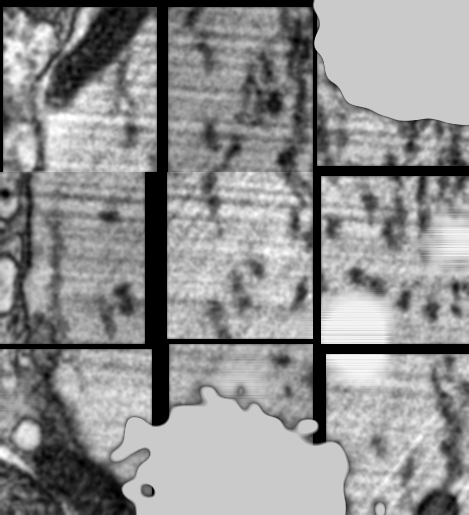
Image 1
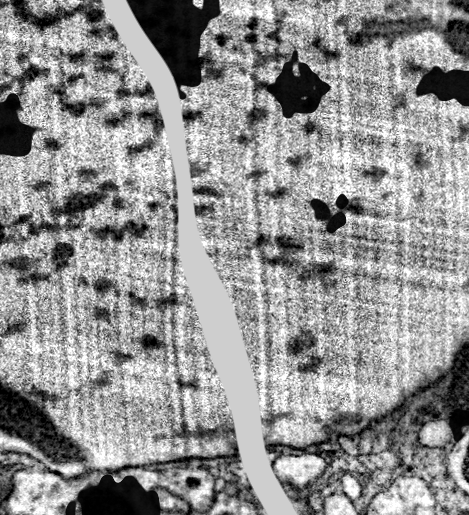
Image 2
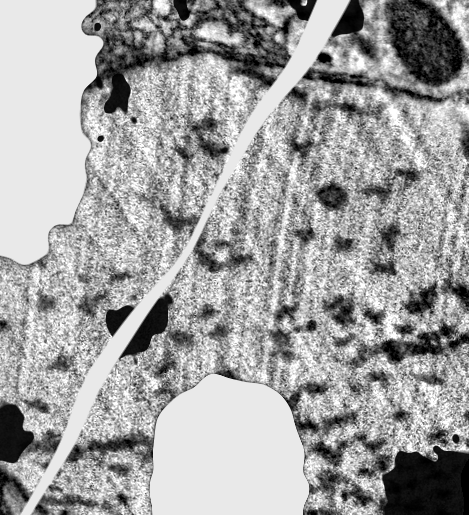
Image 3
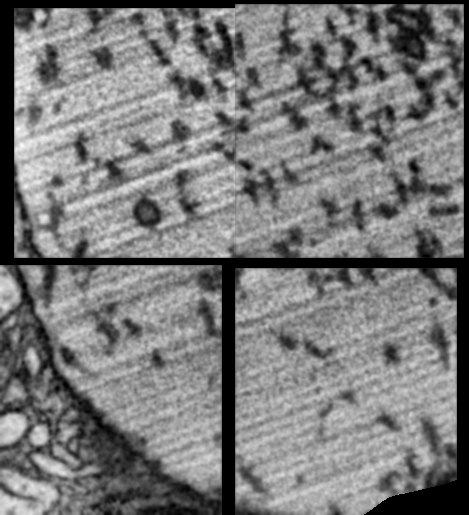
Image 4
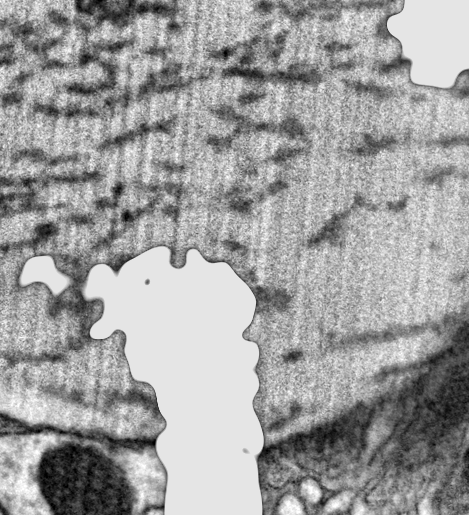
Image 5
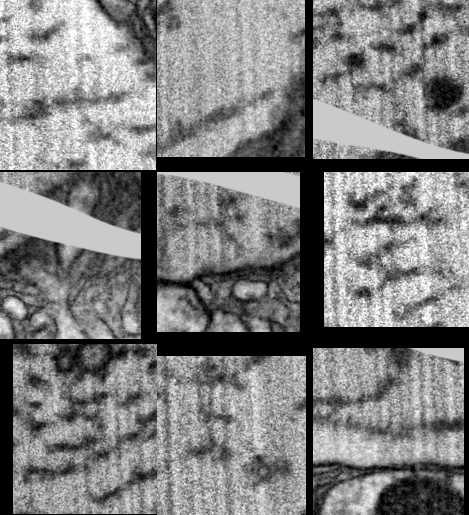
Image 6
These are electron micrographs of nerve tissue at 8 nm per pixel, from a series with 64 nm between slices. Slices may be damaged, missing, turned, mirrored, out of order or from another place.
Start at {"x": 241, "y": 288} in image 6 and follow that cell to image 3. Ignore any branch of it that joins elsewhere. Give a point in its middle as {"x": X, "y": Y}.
{"x": 218, "y": 31}

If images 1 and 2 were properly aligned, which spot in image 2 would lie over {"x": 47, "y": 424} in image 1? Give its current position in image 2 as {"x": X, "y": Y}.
{"x": 422, "y": 417}

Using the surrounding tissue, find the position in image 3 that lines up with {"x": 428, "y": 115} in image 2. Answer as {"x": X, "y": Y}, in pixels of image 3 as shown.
{"x": 21, "y": 349}

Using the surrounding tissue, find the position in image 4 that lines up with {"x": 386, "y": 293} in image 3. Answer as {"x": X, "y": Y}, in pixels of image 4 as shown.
{"x": 204, "y": 127}

